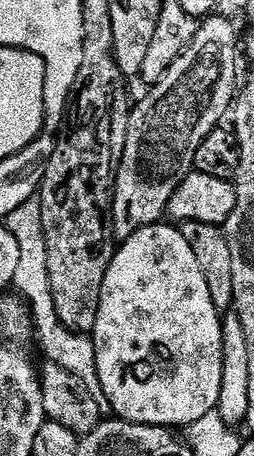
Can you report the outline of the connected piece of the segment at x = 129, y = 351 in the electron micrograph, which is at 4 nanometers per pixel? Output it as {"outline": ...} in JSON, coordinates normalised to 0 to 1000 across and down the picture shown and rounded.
{"outline":[[[634,485],[634,487],[626,487],[626,489],[610,489],[610,491],[606,491],[606,493],[591,493],[591,496],[587,496],[587,498],[579,498],[579,500],[575,500],[575,502],[543,502],[543,511],[528,511],[528,520],[512,520],[512,522],[508,522],[508,524],[496,524],[496,526],[484,526],[484,531],[476,531],[476,533],[472,533],[472,535],[469,535],[469,539],[461,539],[461,544],[457,544],[457,557],[453,557],[453,559],[445,559],[445,564],[441,564],[441,570],[437,570],[437,572],[433,572],[433,581],[429,581],[429,583],[425,583],[425,588],[421,588],[421,590],[417,590],[417,607],[413,607],[413,610],[409,610],[409,614],[406,614],[406,616],[402,616],[402,634],[398,634],[398,636],[394,636],[394,658],[390,658],[390,660],[386,660],[386,695],[382,695],[382,697],[378,697],[378,711],[374,711],[374,713],[370,713],[370,721],[366,721],[366,724],[362,724],[362,726],[358,726],[358,730],[354,730],[354,741],[358,741],[358,746],[362,746],[362,754],[366,754],[366,757],[370,757],[370,765],[374,765],[374,768],[378,768],[378,816],[382,816],[382,818],[386,818],[386,836],[390,836],[390,838],[394,838],[394,853],[398,853],[398,860],[402,860],[402,866],[406,866],[406,873],[409,873],[409,875],[413,875],[413,877],[417,877],[417,884],[421,884],[421,875],[417,875],[417,873],[425,873],[425,884],[429,884],[429,888],[433,888],[433,890],[441,890],[441,901],[437,901],[437,908],[441,908],[441,910],[445,910],[445,912],[453,912],[453,917],[461,917],[461,919],[492,919],[492,921],[496,921],[496,925],[500,925],[500,928],[571,928],[571,930],[575,930],[575,932],[591,932],[591,934],[594,934],[594,936],[657,936],[657,939],[665,939],[665,941],[709,941],[709,939],[693,939],[693,936],[724,936],[724,941],[740,941],[740,939],[752,939],[752,934],[756,934],[756,928],[760,928],[760,925],[764,925],[764,923],[783,923],[783,921],[787,921],[787,917],[795,917],[795,914],[811,914],[811,906],[827,906],[827,904],[831,904],[831,901],[843,901],[843,899],[850,899],[850,890],[854,890],[854,888],[858,888],[858,862],[874,862],[874,792],[878,792],[878,789],[882,789],[882,785],[878,785],[878,783],[874,783],[874,684],[870,684],[870,682],[866,682],[866,680],[862,680],[862,678],[858,678],[858,675],[854,675],[854,673],[850,673],[850,671],[846,671],[846,669],[843,669],[843,660],[839,660],[839,658],[835,658],[835,654],[831,654],[831,651],[827,651],[827,625],[811,625],[811,607],[807,607],[807,605],[803,605],[803,601],[799,601],[799,599],[795,599],[795,581],[780,581],[780,564],[764,564],[764,546],[748,546],[748,537],[744,537],[744,533],[736,533],[736,529],[732,529],[732,520],[728,520],[728,518],[724,518],[724,511],[720,511],[720,504],[713,504],[713,500],[709,500],[709,498],[705,498],[705,496],[693,496],[693,498],[657,498],[657,493],[654,493],[654,491],[657,491],[657,487],[646,487],[646,485]]]}

